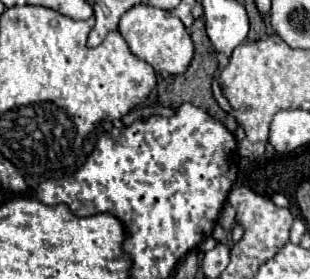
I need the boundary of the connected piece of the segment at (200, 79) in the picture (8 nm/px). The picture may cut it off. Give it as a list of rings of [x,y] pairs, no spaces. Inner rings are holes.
[[[200,16],[200,18],[194,20],[194,24],[192,24],[192,28],[190,28],[190,36],[192,36],[192,40],[194,40],[194,58],[192,58],[192,64],[188,66],[188,70],[186,70],[184,74],[170,76],[170,78],[164,80],[164,94],[162,94],[160,100],[164,100],[164,104],[166,104],[166,100],[168,100],[174,108],[180,106],[182,102],[192,102],[194,106],[204,108],[210,116],[214,116],[214,118],[218,118],[220,122],[228,124],[230,116],[218,106],[218,102],[216,102],[214,96],[212,96],[212,88],[210,88],[210,86],[212,86],[214,72],[218,70],[218,60],[216,60],[216,54],[214,54],[214,50],[212,50],[212,46],[210,46],[208,36],[206,36],[204,16]]]

